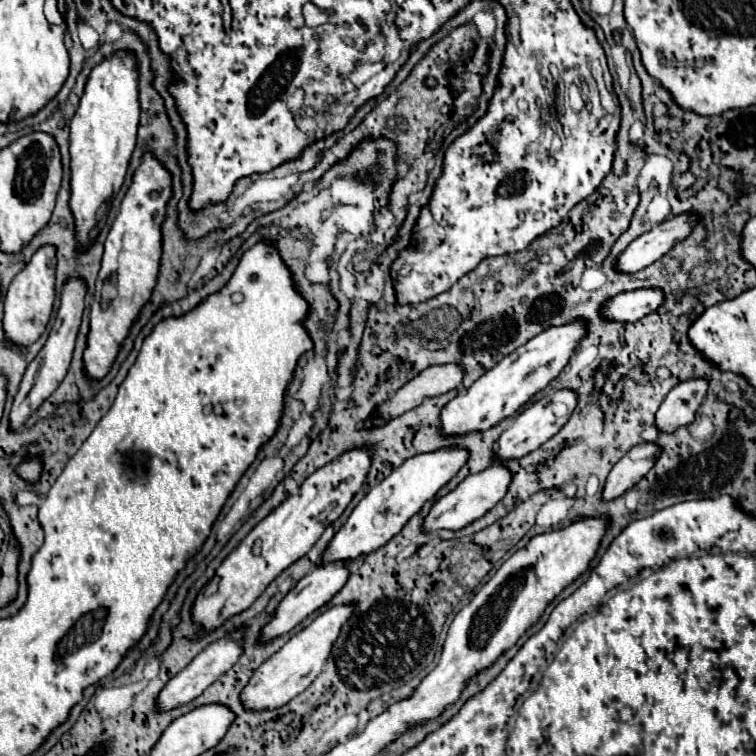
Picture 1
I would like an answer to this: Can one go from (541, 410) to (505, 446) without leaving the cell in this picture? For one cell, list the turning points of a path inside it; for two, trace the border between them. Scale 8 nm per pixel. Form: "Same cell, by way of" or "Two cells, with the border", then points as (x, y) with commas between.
Same cell, by way of (503, 441)

